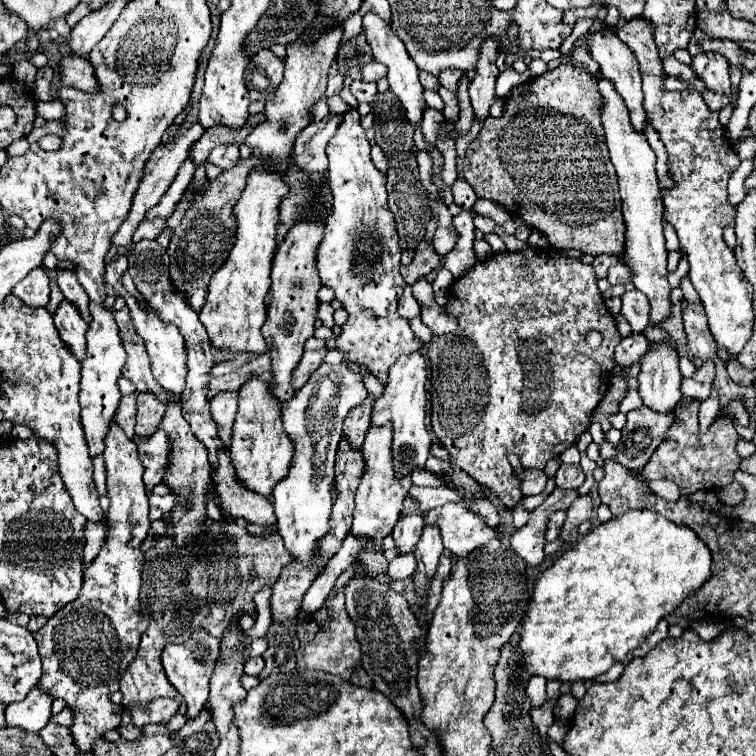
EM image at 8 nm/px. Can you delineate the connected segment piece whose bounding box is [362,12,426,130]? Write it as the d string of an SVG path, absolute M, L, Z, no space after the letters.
M368 12L364 16L364 30L366 30L366 38L372 46L372 54L374 54L374 60L376 62L382 62L388 66L388 84L390 84L390 90L396 94L396 98L402 102L404 110L406 110L406 118L410 122L410 126L414 130L420 128L420 122L422 122L422 114L426 110L426 100L424 100L424 86L420 84L420 70L418 66L414 64L414 60L410 58L410 54L406 52L402 40L398 40L398 36L388 28L388 24L376 16L374 12Z

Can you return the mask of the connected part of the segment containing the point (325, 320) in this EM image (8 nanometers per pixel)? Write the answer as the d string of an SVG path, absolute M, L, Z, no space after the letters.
M320 304L318 318L322 320L322 324L324 324L326 328L332 328L332 326L334 326L334 318L332 318L332 314L334 314L334 308L332 308L330 304Z

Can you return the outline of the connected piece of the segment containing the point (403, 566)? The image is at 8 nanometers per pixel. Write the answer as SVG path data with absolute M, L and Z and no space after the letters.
M412 552L400 554L400 556L396 556L396 558L390 562L386 574L388 574L390 578L408 578L408 576L412 576L414 566L418 566L418 564L416 564L416 558L414 558Z

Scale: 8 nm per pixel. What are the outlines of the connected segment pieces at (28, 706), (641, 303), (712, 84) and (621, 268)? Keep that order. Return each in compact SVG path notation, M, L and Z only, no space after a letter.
M34 688L22 702L6 708L6 726L16 726L26 732L40 732L50 722L52 698Z
M628 288L622 294L622 314L632 326L632 332L644 332L650 324L650 302L646 300L646 294Z
M702 52L692 56L692 68L698 74L698 78L706 84L708 90L718 94L732 94L730 76L728 76L728 62L718 52Z
M618 260L614 266L608 268L608 282L612 286L616 286L616 284L628 284L630 276L634 276L634 274L630 272L630 268L622 260Z

